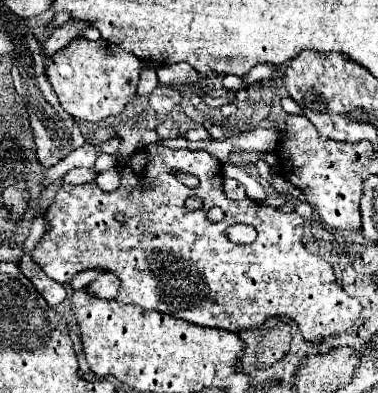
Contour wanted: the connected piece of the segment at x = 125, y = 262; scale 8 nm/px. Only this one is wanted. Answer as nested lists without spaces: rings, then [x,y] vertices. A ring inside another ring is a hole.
[[[147,145],[145,149],[137,151],[131,159],[127,161],[121,161],[117,163],[117,169],[123,173],[123,179],[121,179],[121,187],[113,193],[103,193],[95,181],[91,183],[85,183],[85,185],[61,185],[61,189],[57,191],[55,199],[51,201],[49,209],[47,209],[47,221],[51,223],[51,231],[43,235],[41,243],[33,249],[33,261],[55,281],[59,283],[67,283],[71,281],[73,275],[77,275],[79,271],[85,271],[85,269],[95,269],[95,267],[101,267],[105,271],[113,271],[119,275],[121,279],[121,289],[119,289],[119,295],[117,299],[123,301],[123,303],[135,303],[135,305],[141,305],[143,309],[155,309],[155,311],[161,311],[161,313],[167,313],[167,315],[173,315],[173,317],[179,317],[179,319],[185,319],[189,323],[195,323],[195,325],[203,325],[203,327],[217,327],[217,329],[227,329],[227,331],[233,331],[237,333],[239,329],[257,329],[265,319],[269,317],[289,317],[293,319],[299,329],[301,329],[301,335],[307,343],[315,343],[315,341],[321,341],[325,337],[331,337],[331,335],[339,335],[343,331],[347,331],[359,317],[361,313],[361,305],[357,303],[355,297],[349,297],[337,283],[337,277],[333,273],[333,267],[321,259],[319,255],[315,253],[309,253],[305,247],[303,247],[303,233],[305,233],[305,219],[299,217],[295,211],[293,213],[281,213],[273,207],[267,207],[267,205],[259,205],[251,199],[243,199],[243,201],[231,201],[225,197],[223,193],[223,167],[221,163],[209,155],[205,149],[169,149],[169,147],[163,147],[163,145]],[[175,173],[189,173],[189,175],[195,175],[199,179],[199,185],[197,187],[185,187],[183,183],[177,181]],[[189,197],[197,197],[203,201],[203,207],[197,209],[197,211],[189,211],[185,207],[185,201]],[[209,207],[221,207],[225,217],[223,221],[219,223],[209,223],[207,221],[207,211]],[[115,213],[125,213],[125,223],[119,223],[115,219]],[[239,223],[247,223],[247,225],[253,225],[257,229],[257,239],[251,243],[251,245],[237,245],[237,243],[231,243],[229,237],[227,237],[227,227],[231,225],[239,225]]]

